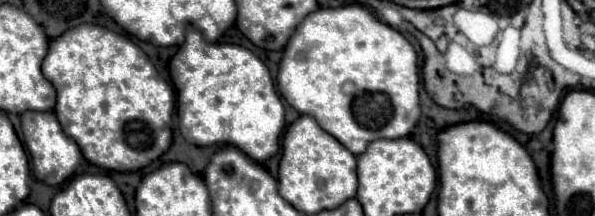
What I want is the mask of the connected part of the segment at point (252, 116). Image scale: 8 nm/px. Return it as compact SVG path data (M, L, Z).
M187 29L185 43L169 61L169 73L177 89L179 131L189 143L199 147L220 143L235 145L255 161L265 161L279 151L279 139L285 129L285 109L275 91L269 69L249 49L229 43L209 43L197 29Z

